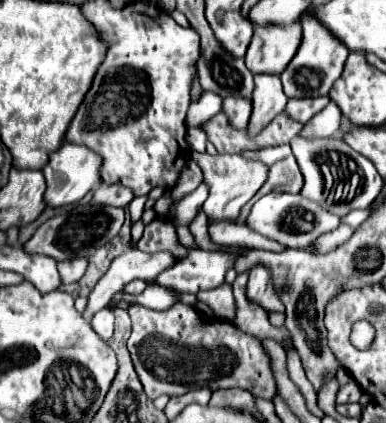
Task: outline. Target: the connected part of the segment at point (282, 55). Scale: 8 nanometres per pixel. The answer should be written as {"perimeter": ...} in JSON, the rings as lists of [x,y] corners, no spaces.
{"perimeter":[[[302,23],[288,27],[256,27],[250,47],[246,51],[246,67],[252,73],[280,75],[298,51],[302,39]]]}

